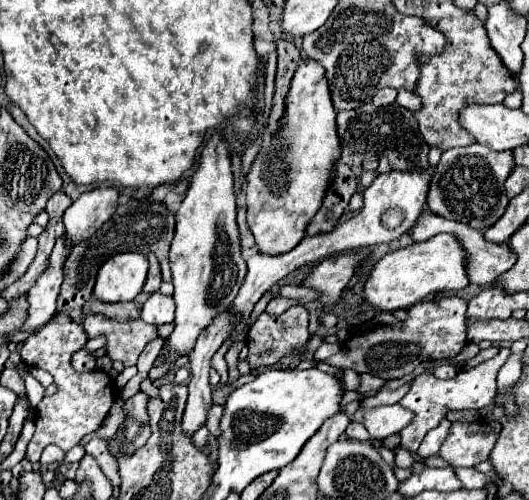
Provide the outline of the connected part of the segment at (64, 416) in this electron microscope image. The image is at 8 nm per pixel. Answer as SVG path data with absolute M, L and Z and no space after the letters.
M56 312L50 324L40 330L40 334L28 336L22 346L22 362L28 366L38 366L54 376L56 392L50 398L42 398L36 406L36 434L28 444L26 458L34 464L40 460L42 450L48 444L56 444L62 450L76 446L86 434L94 432L100 422L106 418L110 406L116 400L116 388L112 378L104 370L76 372L72 368L72 354L82 348L82 326L76 324L70 316Z

